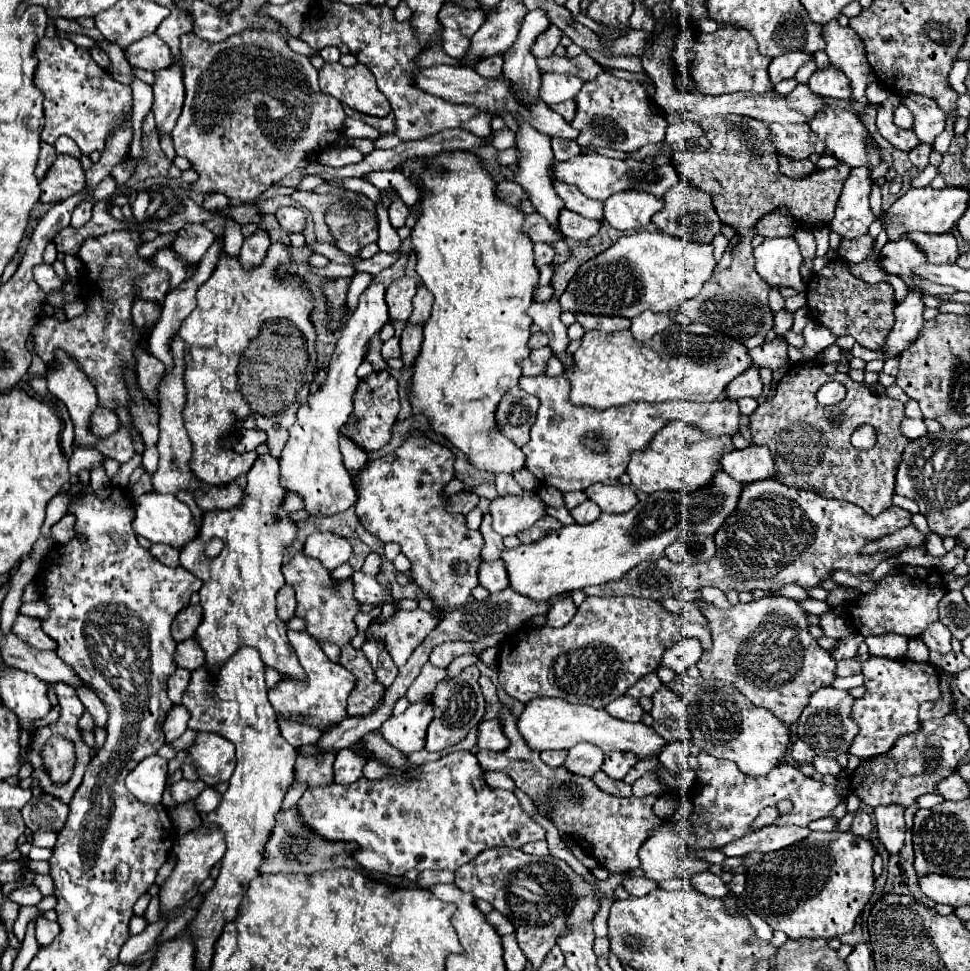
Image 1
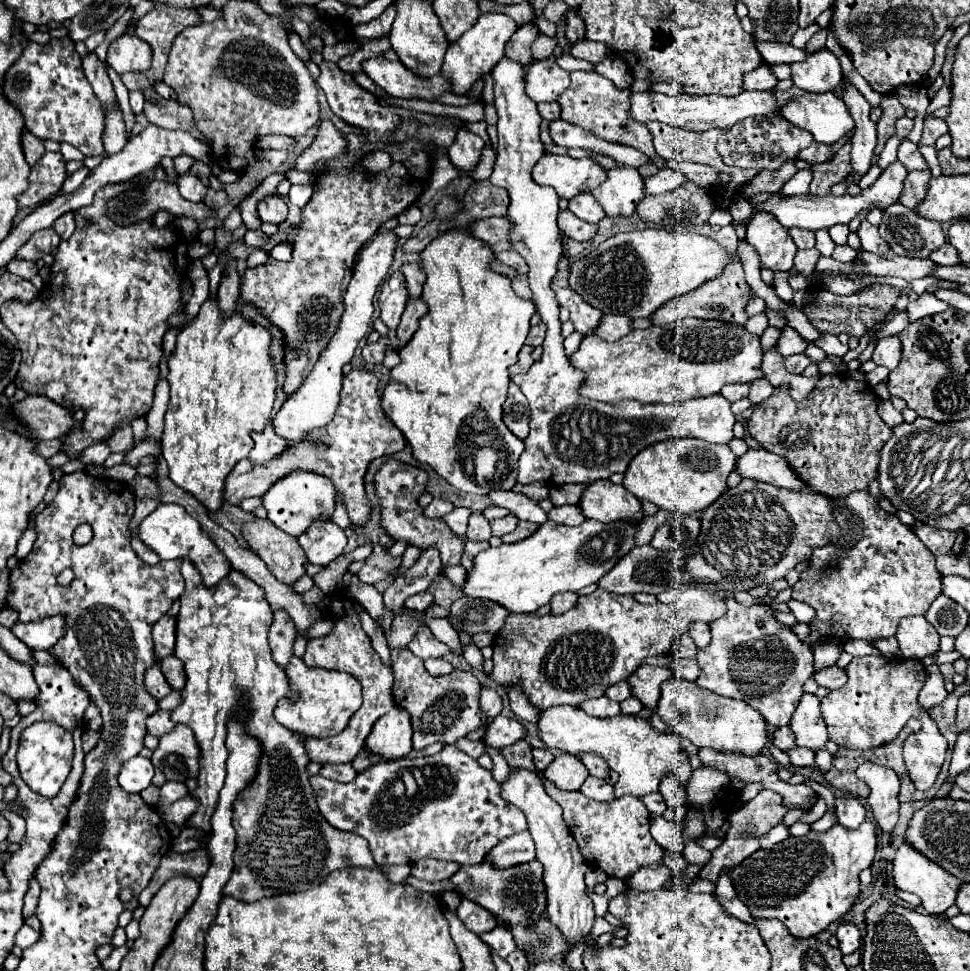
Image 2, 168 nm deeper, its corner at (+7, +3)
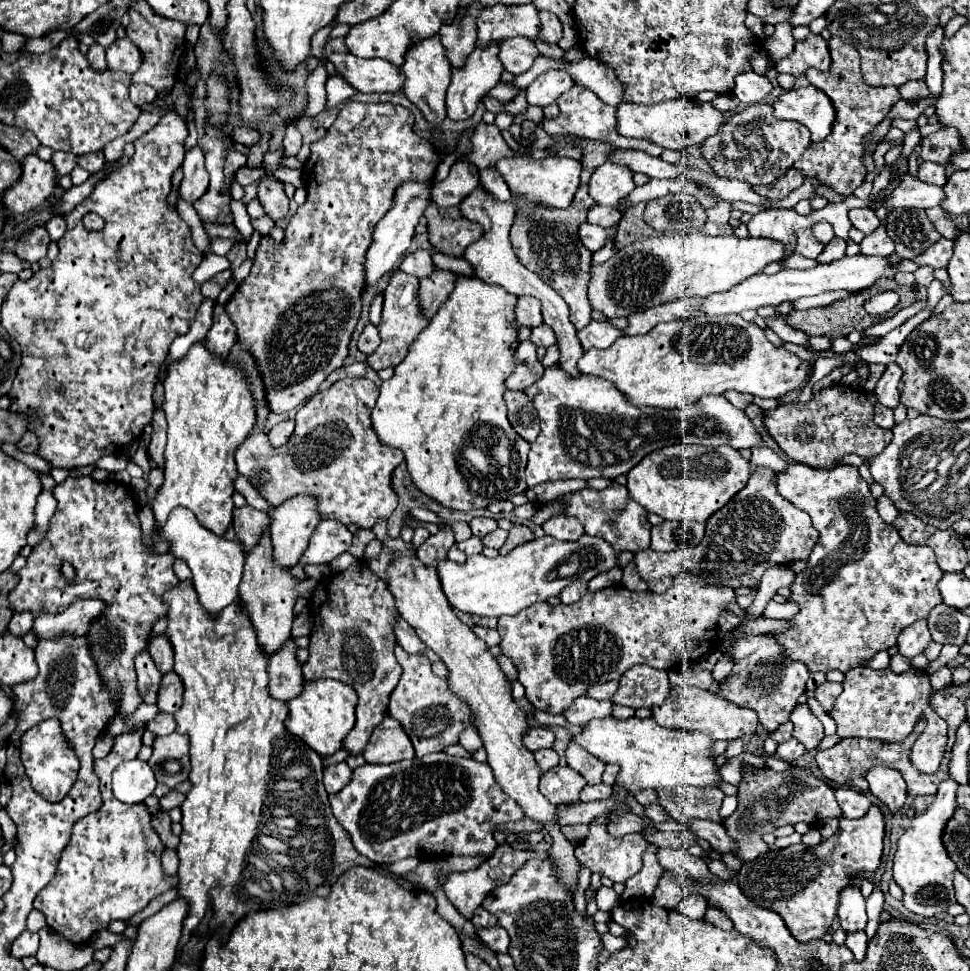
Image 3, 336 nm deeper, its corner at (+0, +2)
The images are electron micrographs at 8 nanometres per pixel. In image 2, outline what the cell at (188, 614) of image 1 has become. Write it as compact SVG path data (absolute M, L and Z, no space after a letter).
M165 614L155 626L153 626L153 644L155 644L155 654L157 658L165 658L169 654L173 654L175 648L175 616Z

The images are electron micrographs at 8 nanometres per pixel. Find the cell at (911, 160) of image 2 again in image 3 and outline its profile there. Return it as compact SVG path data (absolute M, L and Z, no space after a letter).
M924 163L920 165L918 169L918 179L922 183L930 183L930 185L938 185L938 187L944 187L946 183L946 171L942 165L938 163Z

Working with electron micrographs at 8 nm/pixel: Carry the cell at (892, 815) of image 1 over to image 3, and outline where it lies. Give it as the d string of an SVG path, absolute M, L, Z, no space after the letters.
M878 765L868 771L866 779L870 783L872 795L876 795L884 805L888 805L892 813L896 813L904 805L906 781L902 779L902 775L896 769Z

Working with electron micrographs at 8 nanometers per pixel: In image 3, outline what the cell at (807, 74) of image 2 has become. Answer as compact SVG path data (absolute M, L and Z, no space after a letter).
M808 33L804 41L798 41L794 45L794 53L776 61L776 71L778 73L790 73L794 77L804 75L808 67L816 69L828 69L830 67L830 51L826 41L820 35Z

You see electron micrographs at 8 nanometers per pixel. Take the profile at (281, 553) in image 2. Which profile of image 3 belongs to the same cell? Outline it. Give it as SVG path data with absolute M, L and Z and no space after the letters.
M250 505L234 507L232 527L236 531L236 537L244 543L244 549L250 551L258 543L260 533L268 527L268 515Z

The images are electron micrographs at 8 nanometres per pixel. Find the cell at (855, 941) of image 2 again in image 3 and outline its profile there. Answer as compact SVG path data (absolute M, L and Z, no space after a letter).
M848 885L840 891L838 919L844 931L858 931L866 927L866 901L858 885Z

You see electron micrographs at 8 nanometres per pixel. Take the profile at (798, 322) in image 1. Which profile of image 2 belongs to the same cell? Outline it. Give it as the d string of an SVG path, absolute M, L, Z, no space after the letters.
M785 326L785 328L781 330L781 338L779 338L779 342L777 342L777 352L779 352L783 358L787 358L787 356L791 356L791 354L799 354L799 352L803 352L805 348L807 348L807 344L805 344L805 340L799 336L797 330L793 330L791 326Z

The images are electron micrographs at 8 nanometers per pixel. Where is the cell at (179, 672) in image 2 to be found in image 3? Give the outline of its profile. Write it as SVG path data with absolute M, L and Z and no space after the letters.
M170 671L162 677L156 705L164 713L176 713L180 709L180 705L182 705L182 681L180 681L180 677L176 677L174 671Z

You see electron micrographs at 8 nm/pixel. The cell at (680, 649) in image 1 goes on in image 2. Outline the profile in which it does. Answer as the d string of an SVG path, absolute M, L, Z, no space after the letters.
M639 666L627 680L633 686L633 696L641 700L643 706L655 708L661 696L661 684L671 676L669 666Z

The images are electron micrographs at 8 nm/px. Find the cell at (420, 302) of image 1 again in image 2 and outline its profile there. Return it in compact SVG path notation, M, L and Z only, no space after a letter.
M403 264L401 272L405 274L407 280L409 298L419 298L423 294L423 284L425 284L425 274L419 270L419 264Z

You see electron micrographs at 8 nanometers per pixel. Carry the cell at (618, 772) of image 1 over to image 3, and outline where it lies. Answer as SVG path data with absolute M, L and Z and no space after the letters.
M570 741L566 749L566 765L580 773L588 785L602 783L602 773L606 765L598 757L592 757L584 747L574 745L574 741Z

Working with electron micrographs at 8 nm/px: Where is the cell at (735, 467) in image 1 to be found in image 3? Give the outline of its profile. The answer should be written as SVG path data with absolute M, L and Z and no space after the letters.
M790 463L788 465L788 471L784 473L778 473L778 491L782 497L786 497L788 501L792 501L796 507L804 509L810 517L812 517L812 527L820 533L818 537L818 543L814 545L810 557L808 557L808 565L806 569L796 575L794 583L790 585L790 597L788 601L794 601L798 605L798 613L788 621L788 629L784 633L770 633L770 635L776 635L776 643L784 647L784 655L794 659L794 661L800 661L804 665L808 665L808 671L822 671L822 673L828 673L832 669L838 669L842 673L846 673L848 669L854 669L854 667L864 667L878 651L886 651L890 647L896 645L896 637L900 635L902 629L906 629L908 625L912 625L914 621L918 619L926 619L926 615L942 603L942 597L940 597L940 591L938 591L938 581L942 577L942 571L940 567L936 565L936 555L930 547L922 547L922 545L908 545L904 543L904 539L898 535L898 531L884 523L876 511L876 499L870 495L870 487L868 483L860 477L858 469L852 467L852 465L838 465L834 469L814 469L814 467L808 467L808 465L802 465L802 463Z

